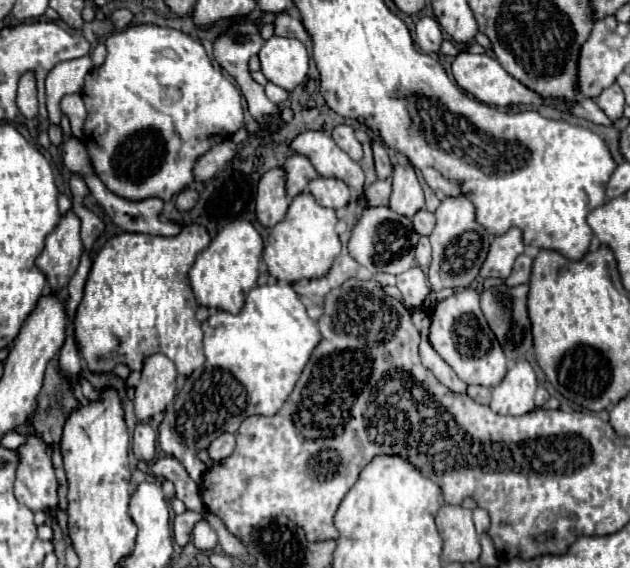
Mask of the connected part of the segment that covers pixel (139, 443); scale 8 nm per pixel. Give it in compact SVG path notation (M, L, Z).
M138 423L136 433L132 435L132 453L138 461L152 461L156 451L156 433L148 423Z

